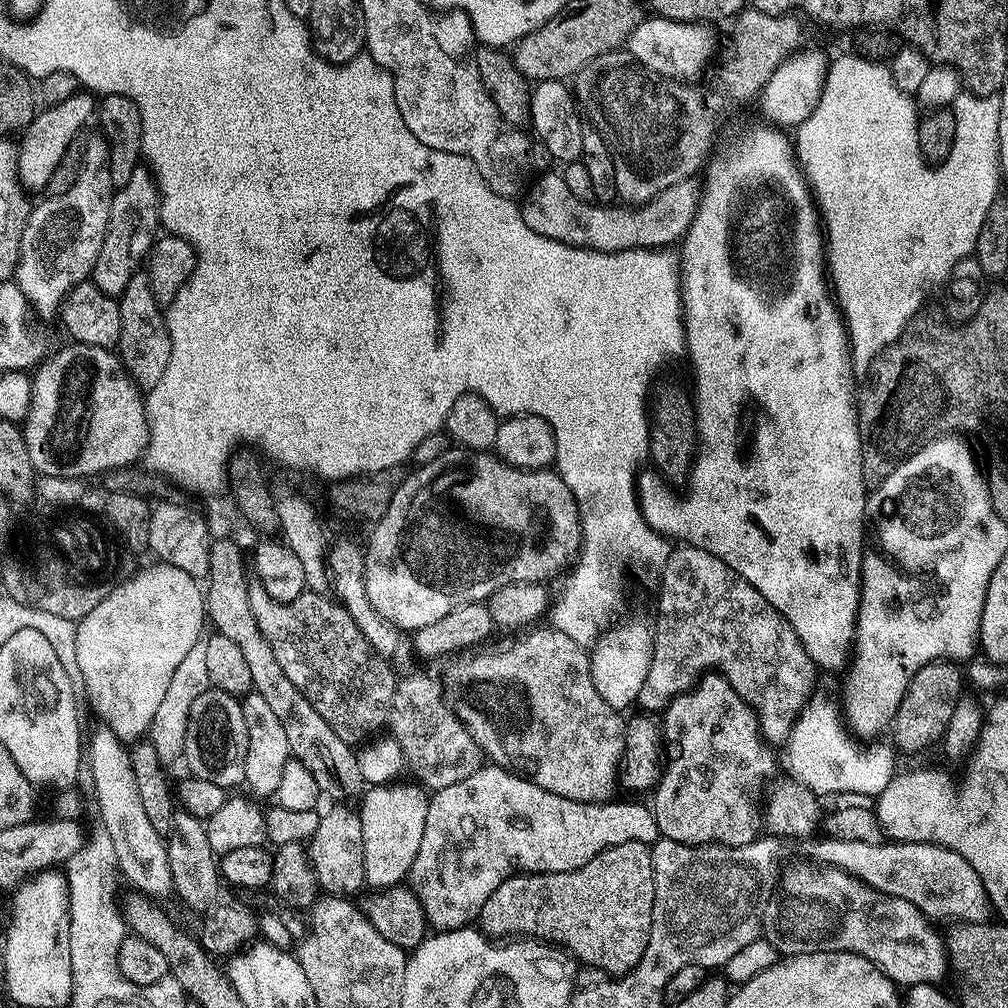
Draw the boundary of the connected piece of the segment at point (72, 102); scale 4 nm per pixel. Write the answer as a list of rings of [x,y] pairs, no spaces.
[[[87,90],[75,92],[66,102],[47,105],[43,110],[37,111],[27,128],[23,129],[18,140],[16,150],[16,173],[20,179],[21,188],[29,193],[47,189],[50,174],[58,170],[58,162],[73,147],[76,135],[88,124],[88,119],[95,117],[98,112],[98,100],[93,93]]]

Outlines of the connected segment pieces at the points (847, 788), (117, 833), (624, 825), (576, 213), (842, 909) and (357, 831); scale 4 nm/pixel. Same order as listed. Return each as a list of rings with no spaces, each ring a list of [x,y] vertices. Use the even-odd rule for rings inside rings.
[[[818,700],[805,708],[796,720],[792,739],[786,746],[788,768],[792,771],[789,773],[821,797],[831,797],[839,792],[879,796],[886,786],[890,786],[892,777],[897,775],[897,753],[891,747],[859,748],[842,719],[841,709],[837,705],[835,708],[828,700]]]
[[[101,731],[101,736],[87,737],[86,755],[94,774],[93,795],[96,808],[100,811],[98,820],[106,826],[110,843],[114,845],[116,867],[119,875],[132,883],[135,891],[153,898],[172,896],[172,874],[168,861],[168,846],[165,837],[142,806],[138,795],[138,782],[134,779],[134,766],[130,766],[130,751],[124,741],[111,732]]]
[[[481,766],[474,774],[470,774],[470,778],[462,778],[462,782],[454,782],[454,786],[435,789],[430,796],[425,830],[422,833],[422,844],[406,877],[412,893],[418,898],[418,902],[422,902],[422,910],[428,919],[429,929],[433,933],[438,933],[475,925],[482,914],[482,906],[486,906],[486,898],[490,898],[490,894],[494,894],[494,890],[498,890],[498,886],[502,886],[502,882],[506,882],[512,876],[530,872],[569,872],[570,870],[578,870],[582,866],[586,866],[586,862],[590,862],[590,858],[602,854],[602,850],[606,850],[610,846],[622,846],[622,842],[642,842],[651,846],[661,839],[655,811],[647,803],[644,803],[645,805],[631,804],[628,800],[622,801],[621,804],[604,803],[608,802],[581,804],[579,800],[571,800],[562,794],[554,794],[550,790],[538,786],[531,778],[523,774],[517,774],[503,766]]]
[[[559,171],[538,177],[534,184],[535,180],[523,193],[520,204],[520,213],[526,226],[530,226],[534,234],[542,234],[542,238],[562,242],[571,248],[589,248],[595,252],[625,252],[631,248],[664,250],[669,247],[667,244],[675,245],[683,241],[696,213],[701,190],[701,185],[695,179],[683,180],[674,182],[674,186],[666,186],[662,194],[645,204],[636,207],[604,207],[576,198]]]
[[[820,862],[814,864],[792,864],[783,869],[778,877],[778,888],[786,895],[781,898],[780,905],[773,912],[765,911],[762,916],[762,936],[770,942],[770,946],[774,946],[774,950],[781,957],[797,956],[798,954],[814,954],[815,952],[856,952],[859,956],[865,956],[868,960],[874,962],[880,971],[886,973],[892,981],[898,986],[911,986],[914,984],[934,984],[939,985],[940,979],[943,978],[944,972],[949,971],[948,958],[944,950],[944,941],[941,933],[936,933],[933,925],[930,923],[927,916],[923,912],[918,911],[910,902],[906,902],[906,898],[898,898],[897,896],[887,896],[878,888],[873,888],[871,885],[864,883],[858,876],[853,876],[852,873],[845,871],[842,868],[835,866],[825,866]]]
[[[355,807],[332,808],[328,813],[325,811],[321,815],[318,830],[312,835],[310,841],[310,861],[316,871],[319,887],[325,893],[352,898],[355,897],[354,894],[360,887],[365,887],[362,822],[360,821],[359,811]]]

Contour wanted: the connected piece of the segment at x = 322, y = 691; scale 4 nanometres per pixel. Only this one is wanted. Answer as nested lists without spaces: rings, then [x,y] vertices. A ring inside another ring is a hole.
[[[259,582],[249,583],[248,589],[250,611],[254,614],[254,622],[258,622],[258,630],[262,630],[262,638],[270,642],[270,650],[274,650],[274,658],[278,658],[286,678],[298,686],[306,699],[320,702],[316,704],[318,714],[326,718],[334,734],[338,734],[342,742],[356,746],[379,733],[379,728],[383,729],[387,725],[398,676],[392,673],[391,666],[384,661],[387,659],[373,648],[362,630],[358,630],[354,618],[350,618],[350,614],[342,610],[335,599],[327,600],[329,597],[319,592],[305,590],[294,602],[277,604],[274,598],[270,598],[270,594],[266,594],[266,586]],[[320,700],[340,700],[340,704],[323,704]]]

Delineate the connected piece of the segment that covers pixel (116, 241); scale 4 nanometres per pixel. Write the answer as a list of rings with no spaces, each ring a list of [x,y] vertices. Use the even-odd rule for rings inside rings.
[[[141,166],[134,170],[134,174],[130,174],[130,182],[126,182],[126,186],[113,191],[110,222],[106,226],[102,250],[98,250],[98,262],[94,262],[91,283],[96,284],[98,290],[102,290],[107,296],[121,296],[126,286],[130,286],[130,278],[141,271],[148,251],[158,239],[160,227],[160,191],[156,188],[151,171]]]

